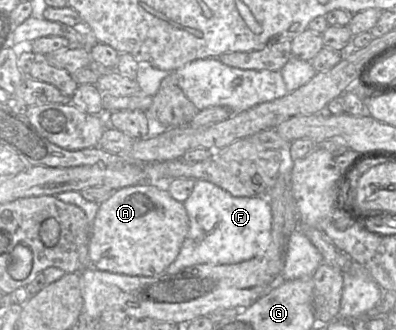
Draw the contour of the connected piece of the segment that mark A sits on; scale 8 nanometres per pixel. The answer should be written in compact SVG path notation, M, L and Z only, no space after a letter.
M139 184L118 189L114 191L113 195L108 200L99 205L98 213L93 221L92 233L89 239L90 267L101 271L129 276L156 276L162 274L177 258L188 230L189 218L183 203L172 198L164 185Z

